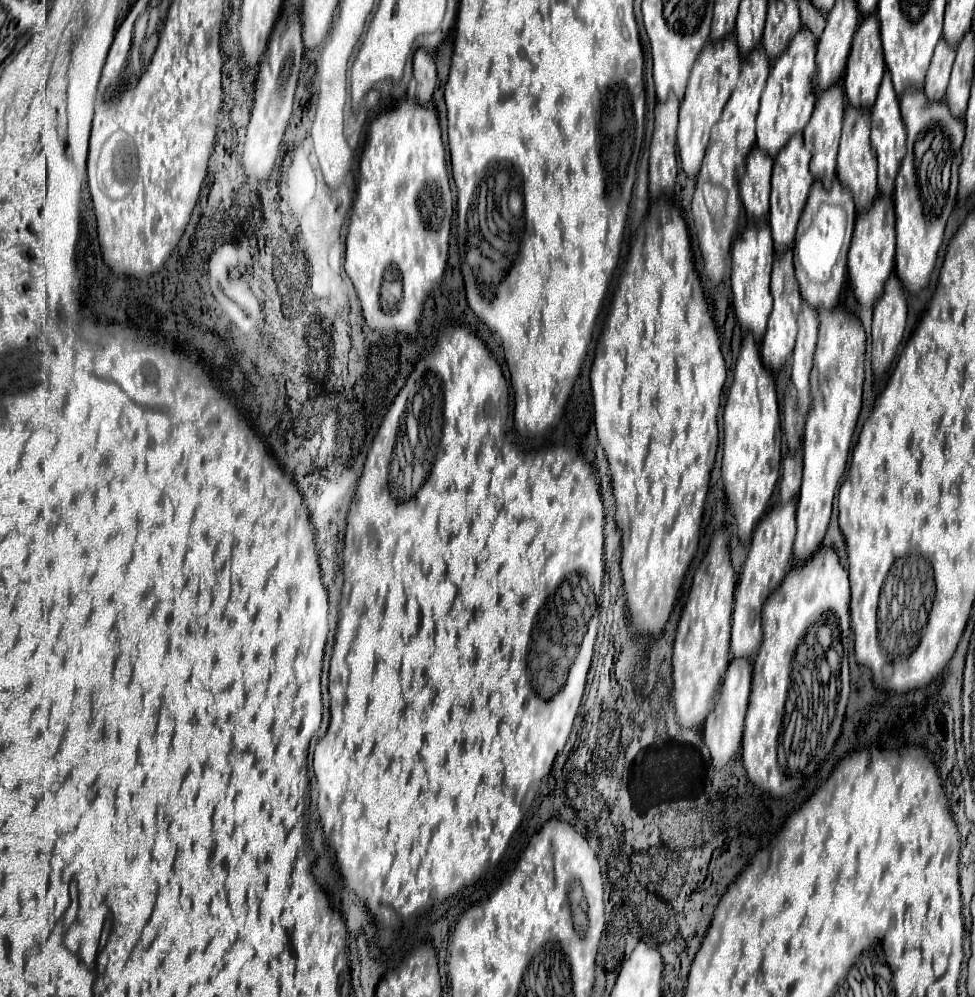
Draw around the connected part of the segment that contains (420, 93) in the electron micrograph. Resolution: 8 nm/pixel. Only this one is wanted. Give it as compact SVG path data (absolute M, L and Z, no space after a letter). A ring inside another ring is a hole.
M416 49L412 67L414 67L414 79L416 79L416 99L420 103L430 103L436 87L434 57L426 49Z

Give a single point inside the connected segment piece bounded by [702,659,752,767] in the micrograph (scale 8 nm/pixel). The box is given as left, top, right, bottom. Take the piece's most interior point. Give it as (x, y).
(722, 732)

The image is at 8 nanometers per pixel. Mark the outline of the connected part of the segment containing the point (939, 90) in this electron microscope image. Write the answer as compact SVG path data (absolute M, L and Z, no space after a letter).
M940 39L934 49L932 63L926 73L926 83L924 83L924 93L930 101L938 101L944 97L954 57L956 57L954 45L948 45L944 39Z

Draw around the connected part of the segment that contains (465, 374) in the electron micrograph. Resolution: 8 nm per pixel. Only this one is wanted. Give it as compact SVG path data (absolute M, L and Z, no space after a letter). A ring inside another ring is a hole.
M450 325L446 329L440 329L436 333L436 343L432 351L426 353L426 357L422 357L414 365L402 391L396 395L384 421L380 423L380 429L368 451L364 471L348 511L348 525L344 539L344 587L340 599L340 621L338 621L336 643L334 643L330 675L328 675L330 727L324 739L316 747L314 773L318 779L318 813L324 835L336 853L336 865L346 885L360 899L366 901L368 909L378 921L378 927L388 927L388 925L392 927L396 923L396 913L392 907L408 907L410 901L416 903L414 909L432 907L436 901L444 901L446 897L458 893L460 889L476 883L488 867L500 861L500 857L504 855L510 843L512 833L518 829L524 817L526 807L530 807L540 785L546 783L554 757L558 755L558 751L564 749L564 743L570 735L586 685L586 673L590 667L596 627L598 627L598 615L594 611L598 611L598 597L604 577L604 531L602 531L604 507L598 491L600 487L592 465L584 461L578 447L554 445L546 451L530 451L528 454L506 445L504 429L496 427L496 419L500 411L498 403L506 393L508 387L500 365L468 327ZM429 370L436 375L423 375ZM486 403L494 407L496 415L488 417L484 413ZM394 437L408 441L426 441L428 451L438 451L434 455L434 465L430 465L430 475L426 475L426 483L422 485L418 495L412 497L410 501L400 501L400 503L392 499L388 491L388 475L390 475L388 465L394 467L394 459L390 457L394 455L392 451ZM529 646L534 649L558 647L562 653L570 653L574 647L580 647L580 651L568 669L564 687L552 699L534 701L530 703L530 707L516 707L516 691L520 691L520 699L526 699L526 693L530 693L526 661Z

